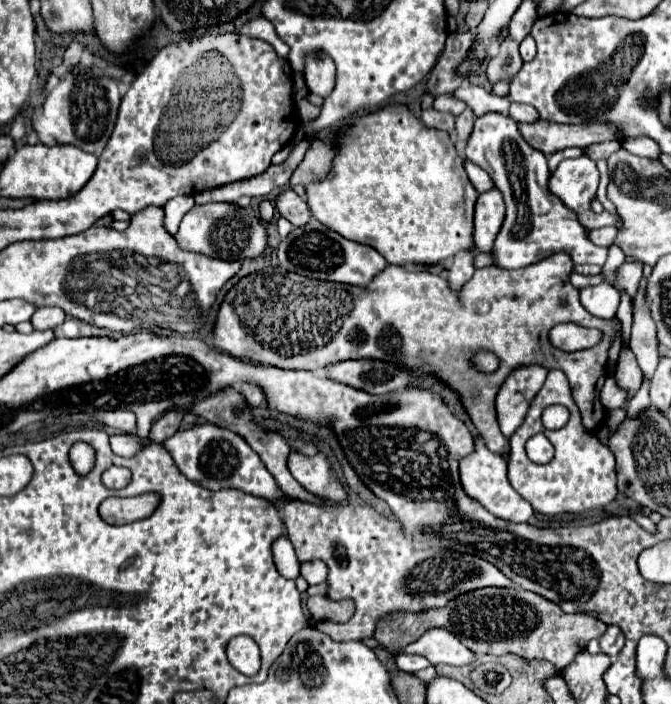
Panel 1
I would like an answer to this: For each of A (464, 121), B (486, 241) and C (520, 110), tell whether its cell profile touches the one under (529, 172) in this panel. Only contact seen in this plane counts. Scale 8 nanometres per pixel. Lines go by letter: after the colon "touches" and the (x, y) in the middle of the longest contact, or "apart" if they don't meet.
A: touches (471, 132)
B: touches (503, 216)
C: touches (512, 118)

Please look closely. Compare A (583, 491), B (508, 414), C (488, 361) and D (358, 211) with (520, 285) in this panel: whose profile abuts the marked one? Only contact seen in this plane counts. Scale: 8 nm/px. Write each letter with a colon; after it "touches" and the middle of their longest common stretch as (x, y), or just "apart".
A: touches (573, 398)
B: touches (500, 387)
C: touches (488, 350)
D: touches (401, 265)

